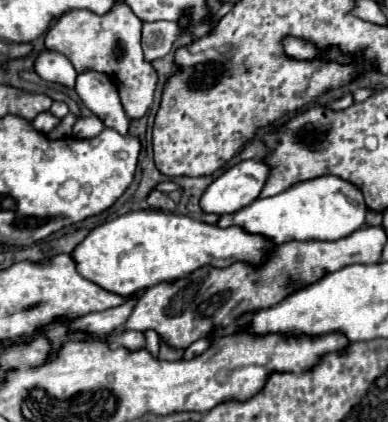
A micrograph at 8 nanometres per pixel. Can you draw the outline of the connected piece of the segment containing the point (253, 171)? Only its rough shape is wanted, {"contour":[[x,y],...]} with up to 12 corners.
{"contour":[[241,161],[205,189],[205,213],[235,213],[259,197],[269,167]]}

